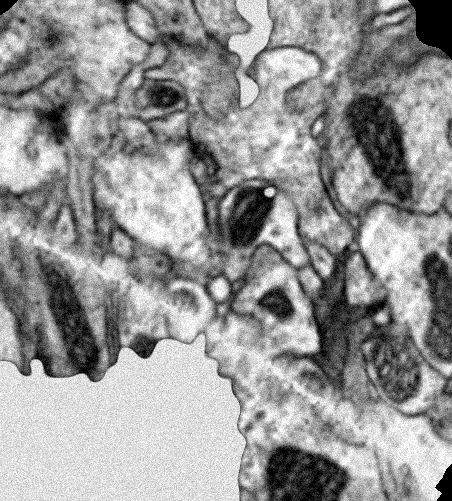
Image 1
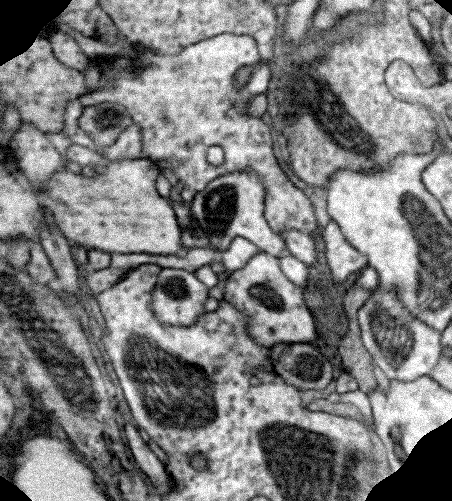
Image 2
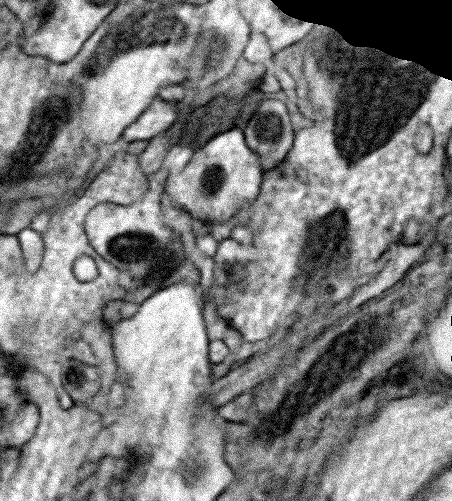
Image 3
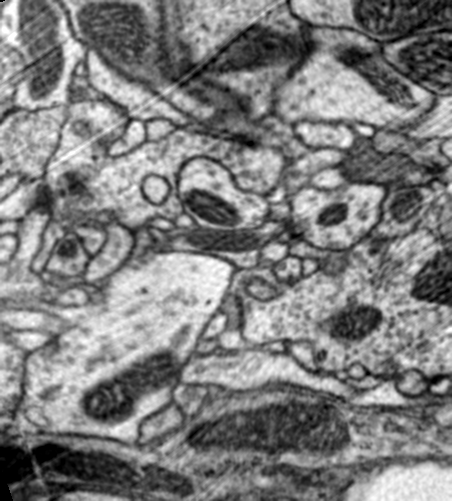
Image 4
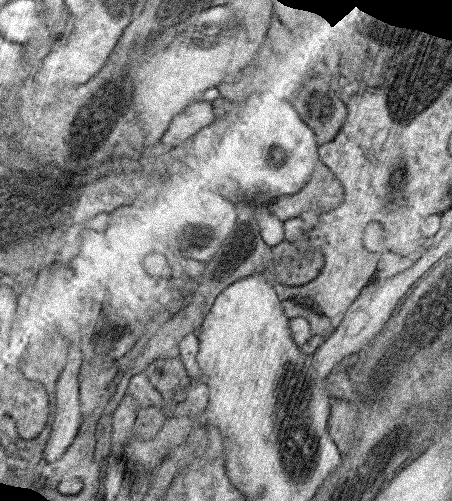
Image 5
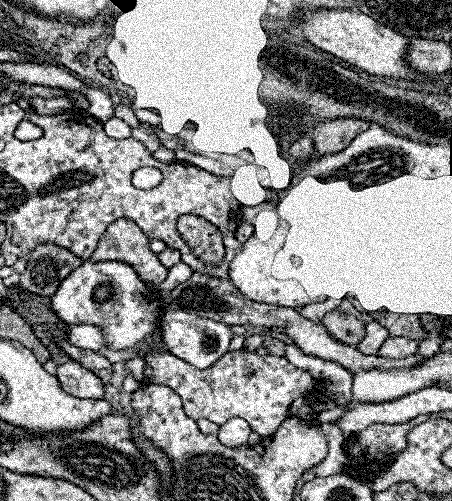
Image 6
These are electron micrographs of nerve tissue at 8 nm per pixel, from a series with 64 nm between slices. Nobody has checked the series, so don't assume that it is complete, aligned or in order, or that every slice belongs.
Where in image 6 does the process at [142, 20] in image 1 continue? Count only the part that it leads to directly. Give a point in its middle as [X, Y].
[394, 348]

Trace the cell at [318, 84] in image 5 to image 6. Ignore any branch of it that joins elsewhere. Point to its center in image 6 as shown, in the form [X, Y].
[49, 265]

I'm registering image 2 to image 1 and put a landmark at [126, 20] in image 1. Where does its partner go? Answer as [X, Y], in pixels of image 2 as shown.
[52, 54]

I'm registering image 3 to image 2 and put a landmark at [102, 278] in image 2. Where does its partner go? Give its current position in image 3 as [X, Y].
[236, 344]

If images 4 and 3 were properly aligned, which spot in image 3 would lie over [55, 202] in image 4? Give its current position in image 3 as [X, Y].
[28, 352]

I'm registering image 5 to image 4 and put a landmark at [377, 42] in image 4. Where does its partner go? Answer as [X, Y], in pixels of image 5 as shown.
[144, 14]

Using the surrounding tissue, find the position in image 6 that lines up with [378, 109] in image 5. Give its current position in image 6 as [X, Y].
[25, 217]

